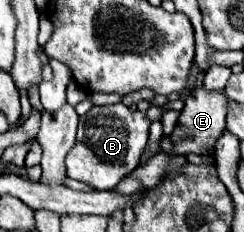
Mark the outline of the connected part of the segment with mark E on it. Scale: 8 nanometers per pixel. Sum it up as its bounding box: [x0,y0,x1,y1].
[168,87,228,155]

